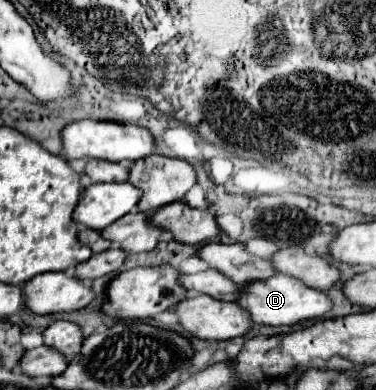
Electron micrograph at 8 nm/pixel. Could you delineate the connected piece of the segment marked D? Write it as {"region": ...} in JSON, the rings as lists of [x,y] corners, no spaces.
{"region":[[[275,274],[269,280],[247,284],[237,304],[249,310],[255,324],[269,324],[269,326],[291,326],[303,320],[321,318],[333,308],[333,302],[325,292],[309,288],[303,282],[297,282],[297,278],[289,278],[287,274]]]}

